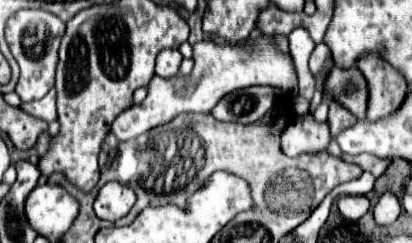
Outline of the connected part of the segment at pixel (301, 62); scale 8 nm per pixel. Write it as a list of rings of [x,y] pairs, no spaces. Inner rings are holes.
[[[301,27],[293,29],[293,33],[289,33],[289,49],[295,59],[297,73],[299,73],[299,85],[315,85],[315,77],[311,75],[311,71],[307,67],[309,55],[315,49],[315,43],[309,37],[309,31],[301,29]]]

